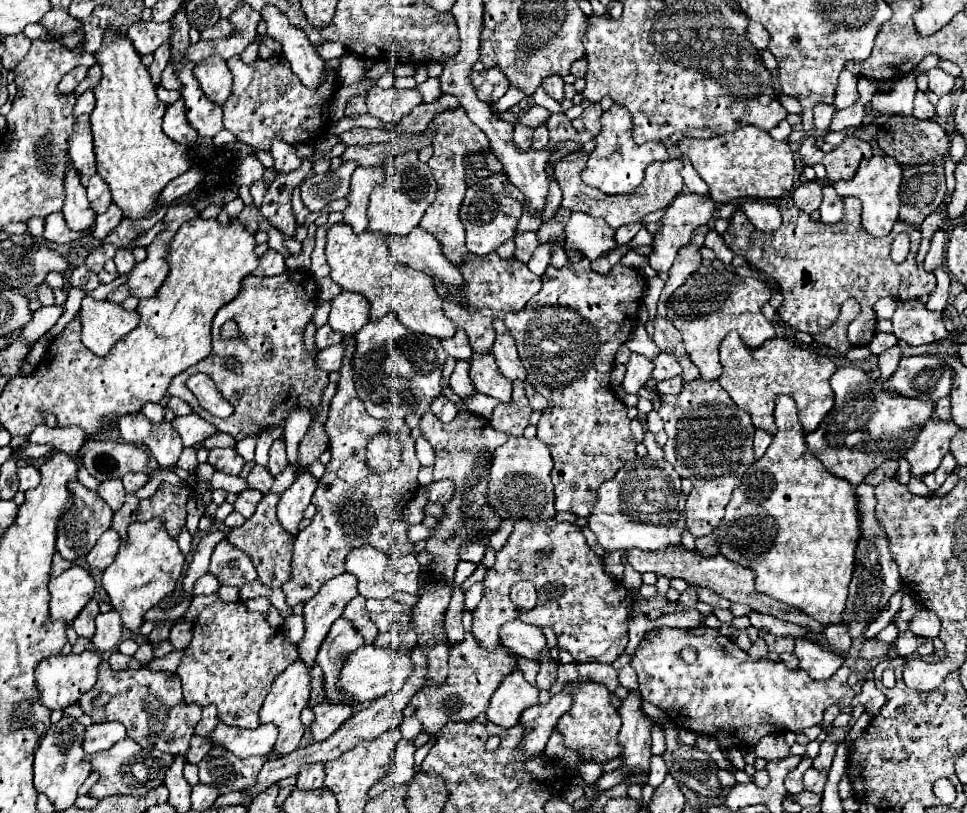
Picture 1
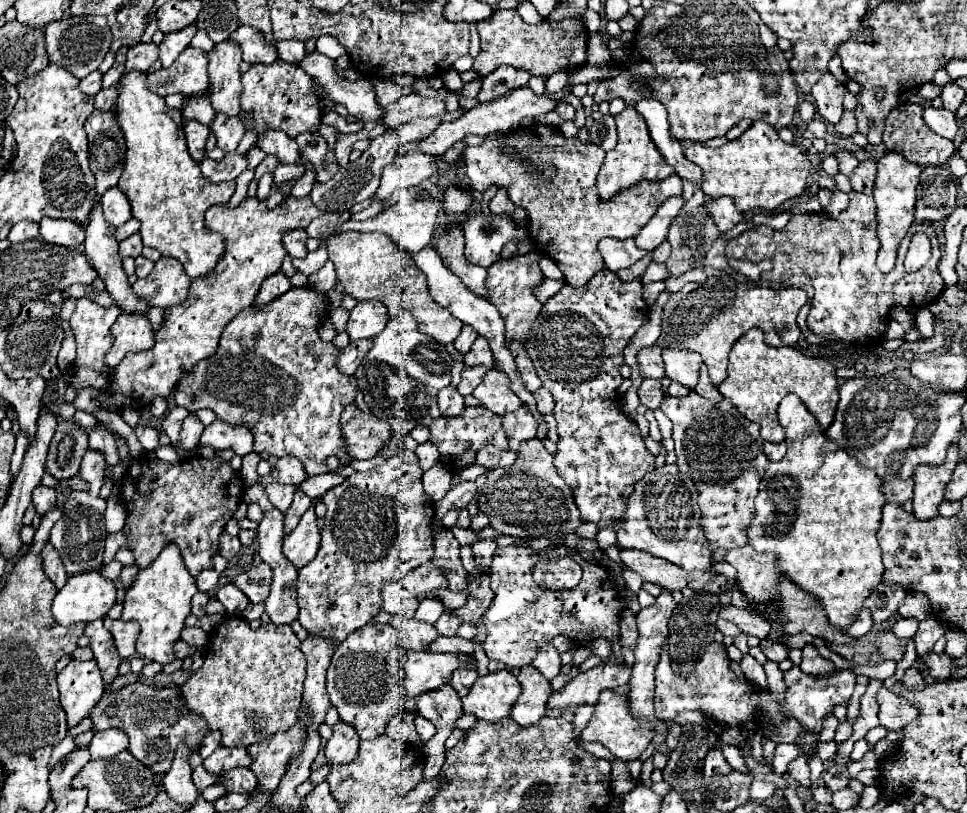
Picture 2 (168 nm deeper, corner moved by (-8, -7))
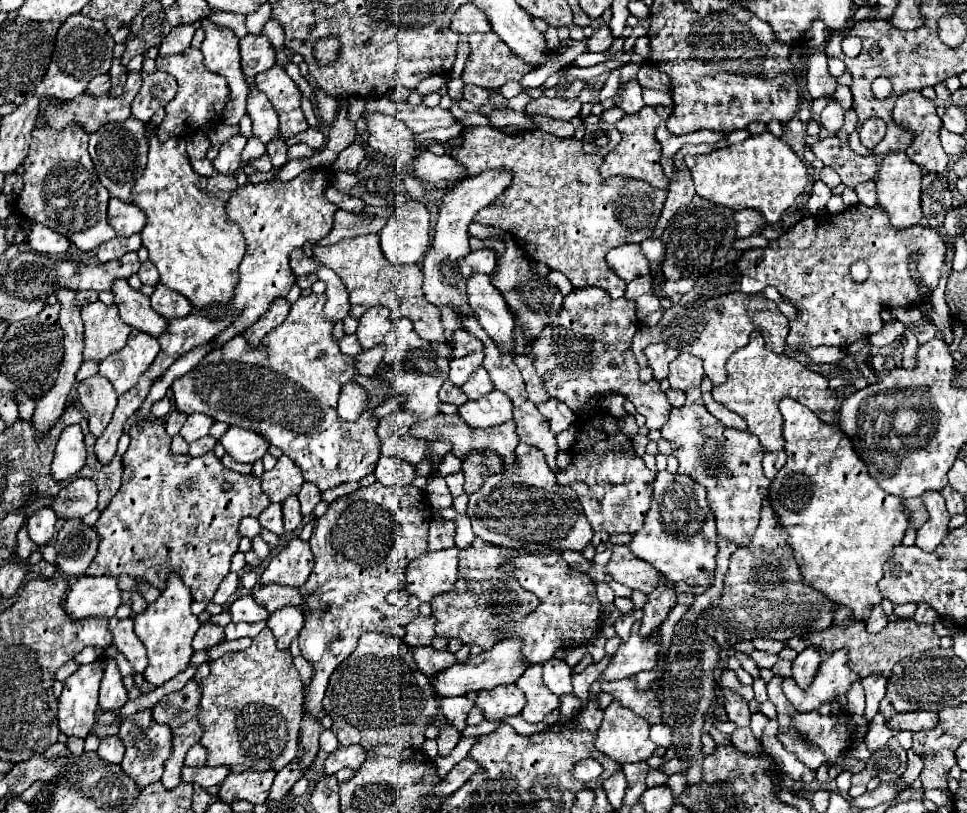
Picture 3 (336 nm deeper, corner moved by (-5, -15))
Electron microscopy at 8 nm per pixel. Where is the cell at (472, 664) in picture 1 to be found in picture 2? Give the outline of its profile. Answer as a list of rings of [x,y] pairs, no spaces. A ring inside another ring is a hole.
[[[491,672],[475,680],[471,692],[463,698],[463,710],[479,720],[499,722],[509,716],[519,694],[521,684],[511,672]]]

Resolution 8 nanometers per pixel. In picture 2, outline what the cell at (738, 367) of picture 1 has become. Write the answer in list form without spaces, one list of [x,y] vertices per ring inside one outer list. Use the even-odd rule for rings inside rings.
[[[749,330],[741,336],[731,354],[729,354],[729,376],[717,386],[717,390],[735,404],[735,408],[749,418],[751,422],[761,426],[761,436],[767,442],[783,442],[785,432],[777,422],[777,406],[785,394],[793,392],[801,396],[809,412],[819,420],[821,428],[827,430],[833,422],[835,408],[839,402],[837,392],[837,376],[835,368],[823,358],[809,358],[801,350],[791,346],[767,346],[763,342],[763,334],[757,330]]]

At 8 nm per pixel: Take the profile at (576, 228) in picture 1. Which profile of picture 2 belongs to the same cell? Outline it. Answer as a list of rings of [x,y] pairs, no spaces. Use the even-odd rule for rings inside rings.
[[[603,238],[599,242],[599,252],[603,254],[603,260],[611,272],[619,272],[621,268],[629,268],[647,254],[645,250],[635,246],[635,238],[627,238],[627,240]]]

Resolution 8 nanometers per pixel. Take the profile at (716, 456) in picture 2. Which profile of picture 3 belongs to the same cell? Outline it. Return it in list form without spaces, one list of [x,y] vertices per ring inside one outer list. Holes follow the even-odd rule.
[[[698,388],[686,390],[686,404],[682,408],[670,410],[668,422],[662,428],[662,438],[672,444],[672,454],[678,458],[678,472],[694,478],[708,492],[710,510],[718,522],[718,536],[734,542],[736,546],[746,546],[754,538],[760,522],[762,502],[768,494],[770,480],[762,472],[764,450],[758,438],[748,430],[726,428],[716,420],[702,404],[702,394]],[[710,458],[714,464],[710,464]],[[702,478],[714,478],[716,482],[702,482]]]

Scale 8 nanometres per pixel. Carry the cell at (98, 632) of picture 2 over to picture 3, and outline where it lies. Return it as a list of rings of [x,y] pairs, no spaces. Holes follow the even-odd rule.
[[[104,656],[104,676],[100,684],[100,706],[102,710],[120,710],[126,704],[126,688],[122,684],[122,676],[118,672],[116,660],[112,656]]]

